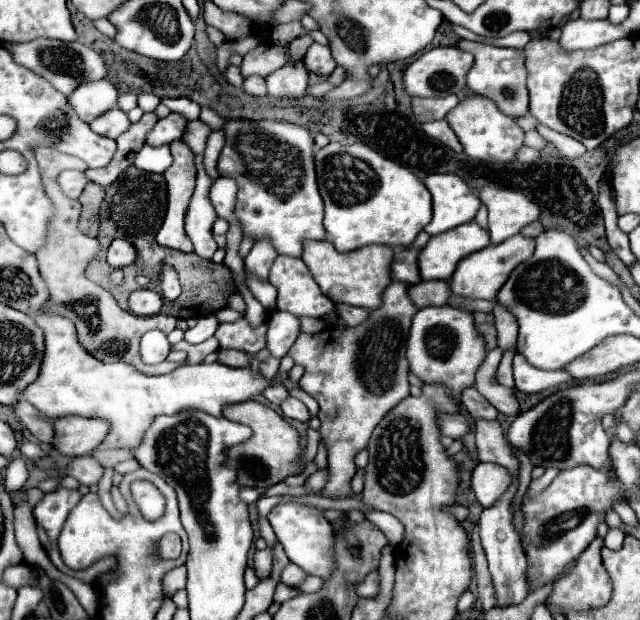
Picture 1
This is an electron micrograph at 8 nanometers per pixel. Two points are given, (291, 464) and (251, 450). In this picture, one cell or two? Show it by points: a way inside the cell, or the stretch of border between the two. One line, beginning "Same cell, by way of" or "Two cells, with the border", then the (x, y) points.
Same cell, by way of (271, 454)

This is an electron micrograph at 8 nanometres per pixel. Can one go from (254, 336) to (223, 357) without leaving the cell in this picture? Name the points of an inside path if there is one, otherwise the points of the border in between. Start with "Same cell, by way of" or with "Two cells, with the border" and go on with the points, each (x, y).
Two cells, with the border (219, 349), (233, 349), (238, 351), (249, 352), (249, 354), (251, 354)

